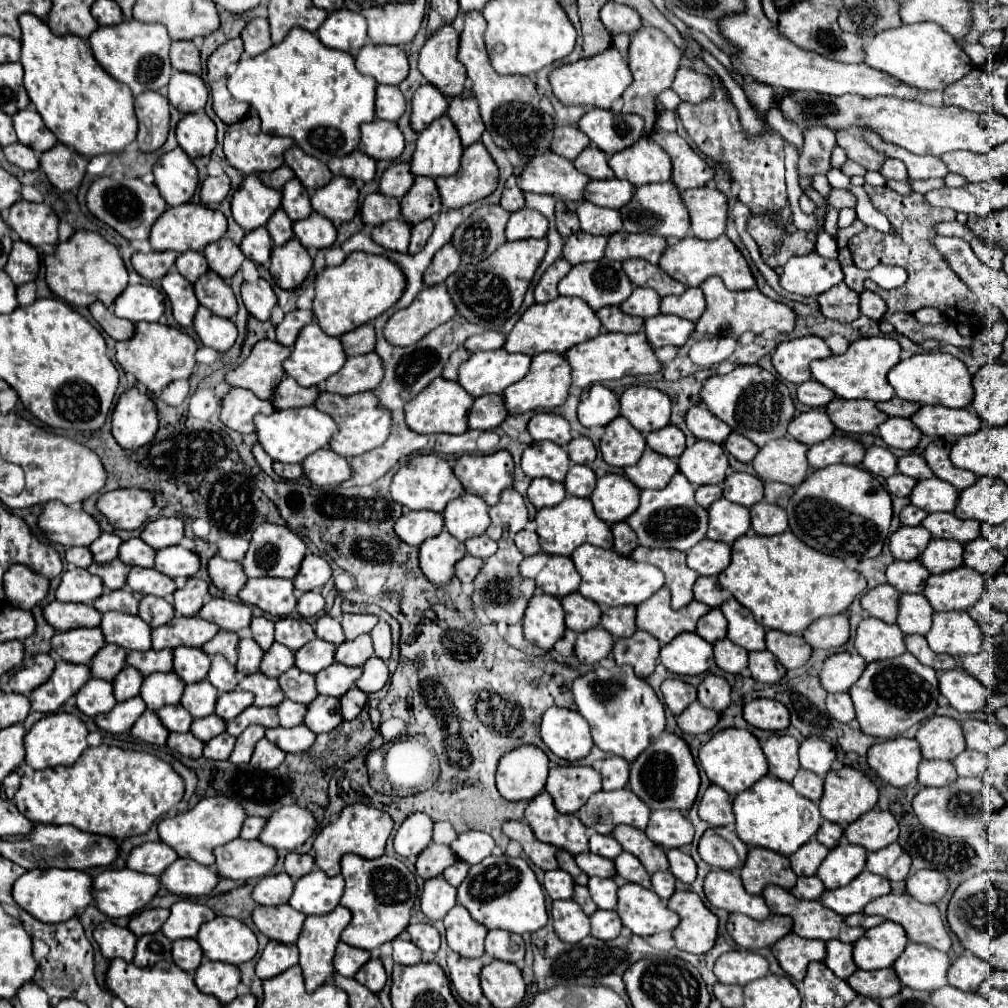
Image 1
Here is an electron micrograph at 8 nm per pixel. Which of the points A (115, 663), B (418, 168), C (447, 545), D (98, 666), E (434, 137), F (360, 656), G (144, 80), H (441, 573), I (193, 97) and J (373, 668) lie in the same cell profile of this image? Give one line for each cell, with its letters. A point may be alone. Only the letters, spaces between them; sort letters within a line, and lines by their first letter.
A D
B E
C H
F
G
I
J

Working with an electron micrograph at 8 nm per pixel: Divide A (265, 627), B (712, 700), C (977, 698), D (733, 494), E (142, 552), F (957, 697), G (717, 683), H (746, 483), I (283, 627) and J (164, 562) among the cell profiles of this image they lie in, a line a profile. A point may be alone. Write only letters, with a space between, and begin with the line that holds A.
A
B G
C F
D H
E
I
J

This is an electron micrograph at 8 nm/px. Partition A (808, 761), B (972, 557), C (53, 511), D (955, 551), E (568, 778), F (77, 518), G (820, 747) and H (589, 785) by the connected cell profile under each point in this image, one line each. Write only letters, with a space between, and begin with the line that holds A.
A G
B
C F
D
E H

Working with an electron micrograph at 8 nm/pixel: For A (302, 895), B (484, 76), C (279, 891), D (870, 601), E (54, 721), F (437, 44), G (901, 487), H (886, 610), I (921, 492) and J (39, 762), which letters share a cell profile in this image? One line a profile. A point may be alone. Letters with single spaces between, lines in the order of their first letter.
A
B
C
D H
E J
F
G
I

